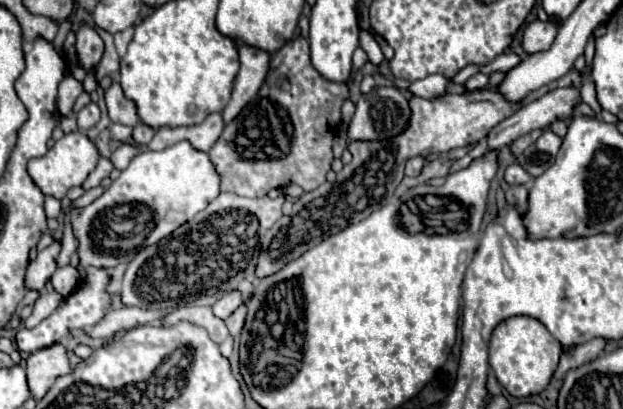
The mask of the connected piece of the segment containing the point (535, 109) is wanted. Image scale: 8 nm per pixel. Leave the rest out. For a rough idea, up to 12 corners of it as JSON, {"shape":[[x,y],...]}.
{"shape":[[579,87],[549,91],[487,135],[497,151],[533,129],[575,115]]}

